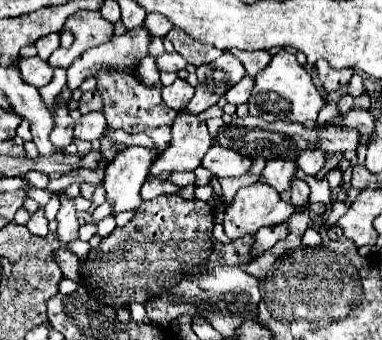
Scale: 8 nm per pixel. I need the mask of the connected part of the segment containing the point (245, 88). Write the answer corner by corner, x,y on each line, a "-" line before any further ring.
245,76
239,84
235,84
227,94
225,94
225,98
227,98
227,102
229,104
235,104
235,106
239,106
239,104
245,104
247,100
249,100
249,96
251,96
251,90
253,90
253,84
255,84
255,78
251,78
251,76

